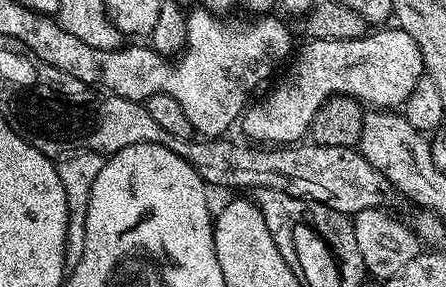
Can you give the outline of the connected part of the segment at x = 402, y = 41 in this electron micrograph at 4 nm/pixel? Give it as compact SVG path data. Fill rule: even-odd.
M381 27L376 31L366 32L363 37L346 41L313 39L308 44L309 46L301 54L298 52L292 58L291 64L284 70L285 78L258 105L250 104L246 108L239 122L239 129L242 129L250 137L246 137L250 142L260 143L265 147L280 147L300 142L304 138L301 136L304 133L306 136L310 132L319 107L323 107L323 103L330 97L338 95L353 97L354 100L369 107L396 110L398 107L404 106L407 95L411 95L411 91L415 91L415 83L419 83L419 79L426 76L423 55L419 51L415 39L411 39L411 35L407 35L407 31L396 27Z

